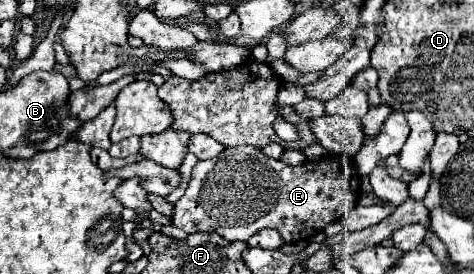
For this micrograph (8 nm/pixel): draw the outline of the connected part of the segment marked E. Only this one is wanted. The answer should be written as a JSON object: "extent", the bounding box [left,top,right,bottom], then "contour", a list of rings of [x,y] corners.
{"extent":[173,147,359,243],"contour":[[[235,147],[223,149],[219,157],[211,161],[199,161],[193,167],[193,175],[185,195],[175,203],[173,223],[175,227],[197,233],[209,231],[225,237],[227,241],[249,241],[261,229],[277,229],[285,243],[307,241],[311,235],[317,235],[325,229],[325,225],[345,217],[359,199],[359,171],[351,159],[351,155],[329,155],[317,161],[305,161],[303,165],[289,167],[277,159],[267,157],[261,149],[255,147]]]}

